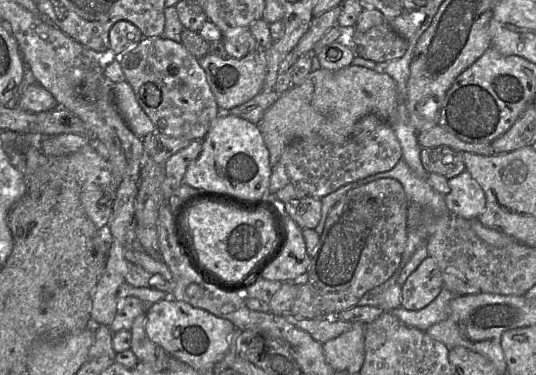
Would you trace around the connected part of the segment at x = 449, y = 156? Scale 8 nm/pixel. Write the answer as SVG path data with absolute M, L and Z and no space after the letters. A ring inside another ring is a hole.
M448 146L422 148L420 157L429 174L437 173L451 179L465 171L462 152Z

